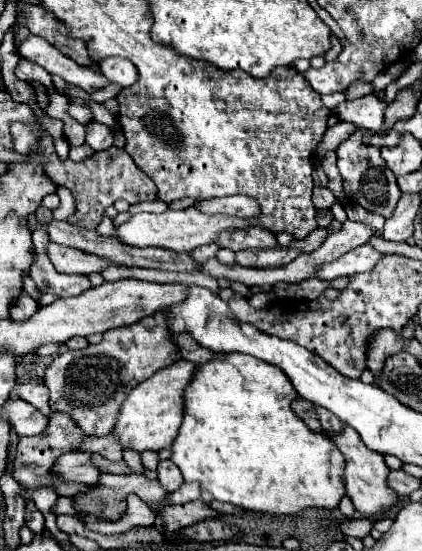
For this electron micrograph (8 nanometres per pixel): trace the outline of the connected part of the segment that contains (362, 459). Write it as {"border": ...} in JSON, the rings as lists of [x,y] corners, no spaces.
{"border":[[[345,426],[343,434],[339,436],[333,436],[333,442],[335,446],[339,448],[339,452],[345,456],[347,464],[345,464],[345,484],[347,484],[347,496],[351,498],[351,502],[355,504],[357,512],[361,512],[365,518],[371,518],[371,516],[379,516],[387,510],[391,510],[397,502],[399,502],[399,496],[397,492],[393,492],[387,484],[387,476],[389,476],[389,468],[383,460],[381,454],[377,452],[369,452],[369,448],[365,448],[365,444],[361,442],[359,434],[351,428],[351,426]]]}

